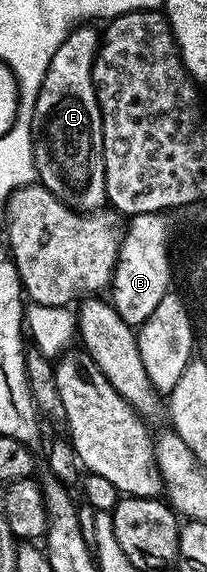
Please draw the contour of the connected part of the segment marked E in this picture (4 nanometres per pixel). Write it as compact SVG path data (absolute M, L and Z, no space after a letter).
M75 26L60 49L52 53L30 123L37 182L47 187L60 202L83 213L107 206L102 114L92 81L94 55L100 42L99 28L94 27L97 26Z

